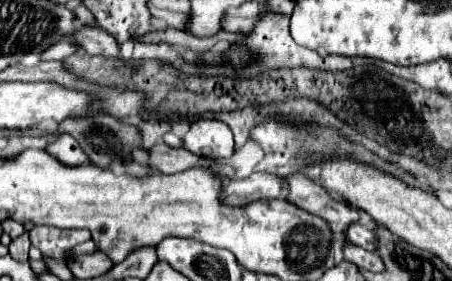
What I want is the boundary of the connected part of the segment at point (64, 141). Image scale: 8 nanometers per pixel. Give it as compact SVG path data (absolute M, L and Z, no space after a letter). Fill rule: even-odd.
M61 133L53 143L45 147L45 151L69 167L77 167L87 161L87 155L69 133Z

